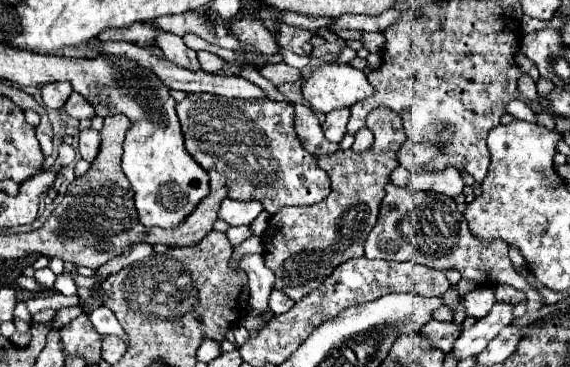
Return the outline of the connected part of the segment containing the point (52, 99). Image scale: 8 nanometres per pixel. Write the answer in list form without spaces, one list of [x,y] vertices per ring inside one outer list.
[[[63,81],[63,83],[47,83],[41,89],[41,97],[43,97],[43,103],[45,103],[47,109],[61,109],[71,93],[73,93],[73,87],[67,81]]]

